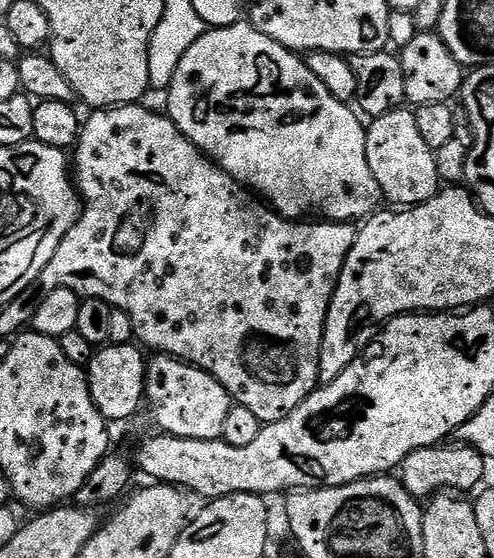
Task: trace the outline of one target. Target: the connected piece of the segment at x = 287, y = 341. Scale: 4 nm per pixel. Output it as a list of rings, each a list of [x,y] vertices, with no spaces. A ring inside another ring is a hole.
[[[144,104],[96,108],[89,114],[92,115],[83,119],[80,139],[74,147],[74,185],[82,203],[80,219],[74,224],[74,228],[70,228],[54,260],[45,268],[42,275],[43,289],[50,291],[57,286],[69,286],[81,299],[101,298],[119,313],[121,310],[122,313],[128,314],[129,320],[132,321],[132,330],[136,333],[135,341],[141,347],[149,351],[152,349],[152,352],[169,354],[172,358],[181,358],[191,366],[196,366],[207,374],[213,374],[228,389],[233,403],[250,408],[250,412],[254,412],[254,416],[258,416],[262,424],[277,422],[290,416],[290,412],[294,412],[298,404],[305,402],[321,381],[319,378],[322,378],[322,355],[325,347],[324,325],[328,319],[328,309],[336,286],[340,282],[344,261],[346,256],[350,256],[350,248],[354,248],[357,227],[351,222],[293,220],[276,213],[271,205],[265,204],[253,191],[241,186],[220,169],[208,155],[202,154],[200,149],[172,123],[171,118],[163,113],[160,115],[147,110]],[[88,226],[96,226],[97,234],[88,230]],[[95,238],[97,244],[104,249],[104,259],[100,262],[104,271],[101,272],[100,278],[96,274],[88,274],[88,242],[94,241]]]

